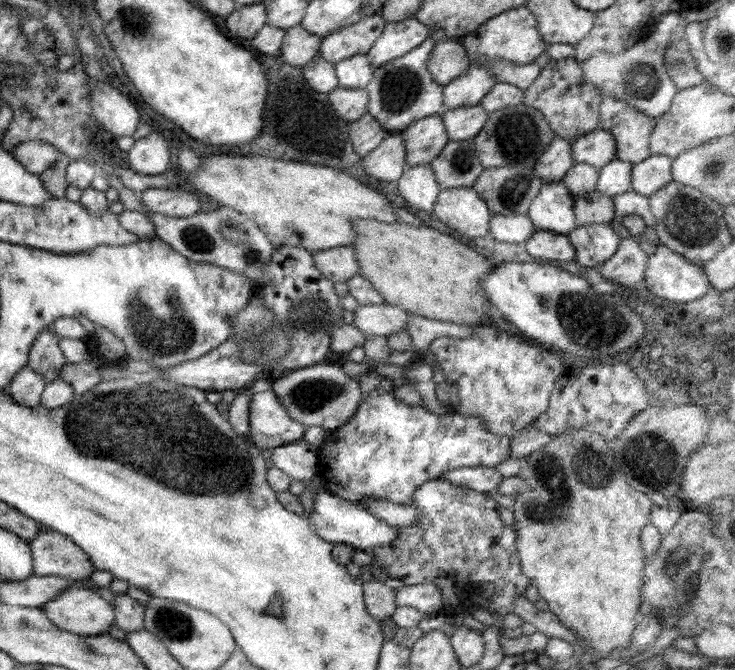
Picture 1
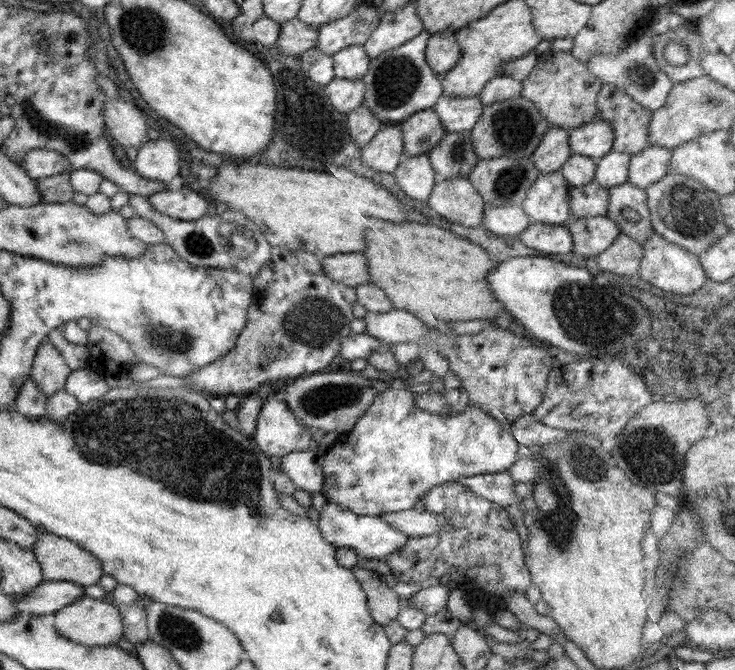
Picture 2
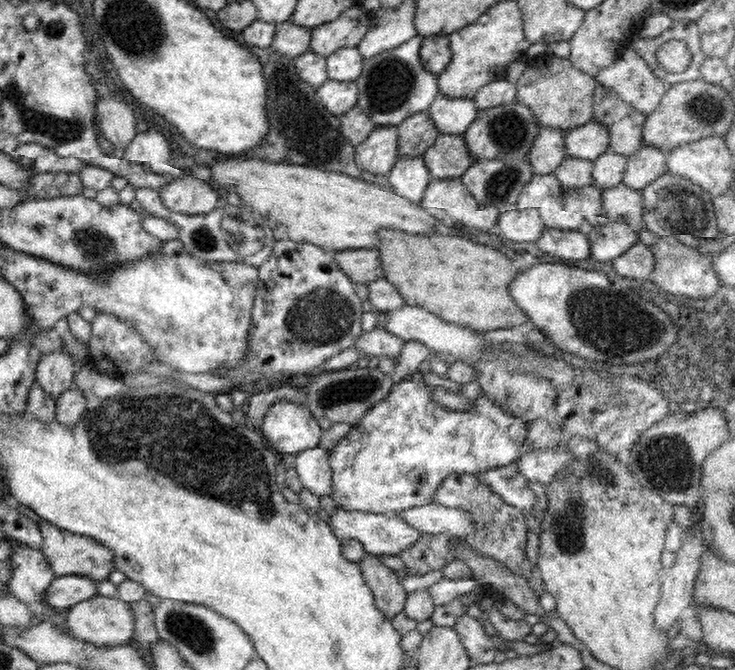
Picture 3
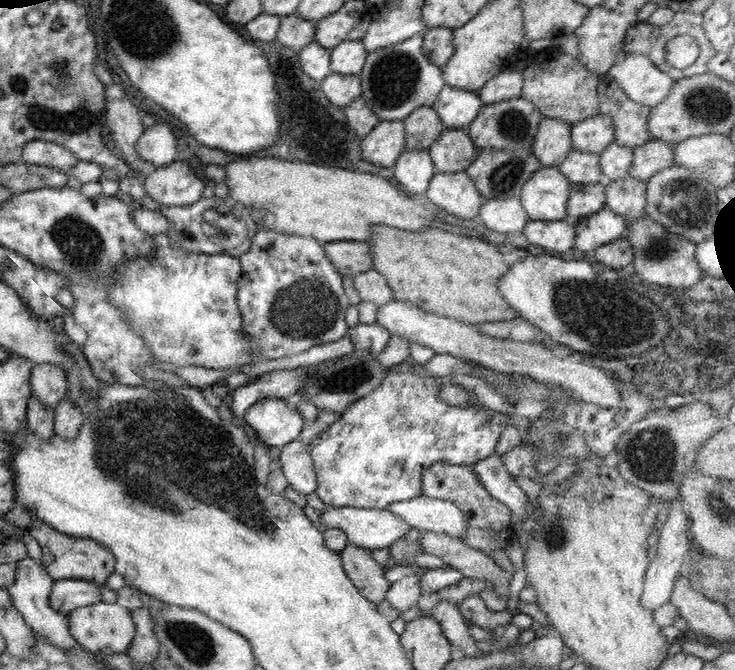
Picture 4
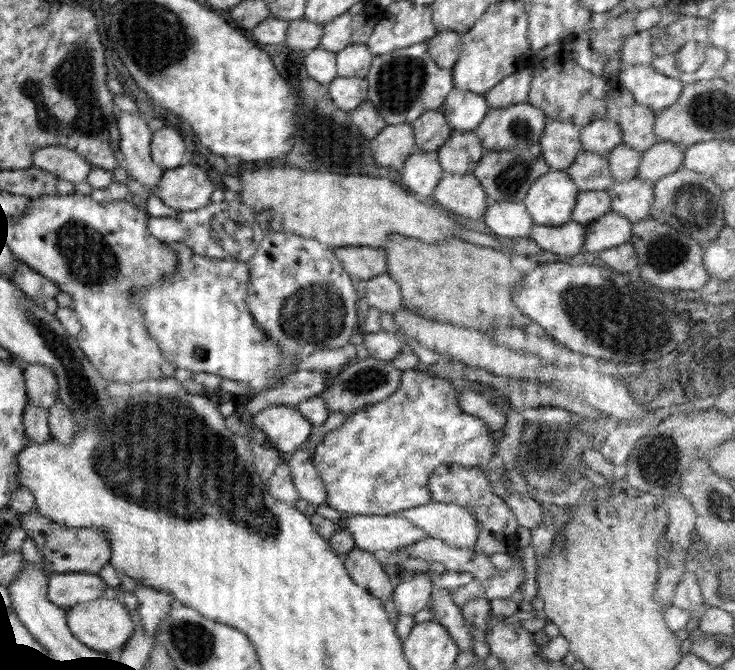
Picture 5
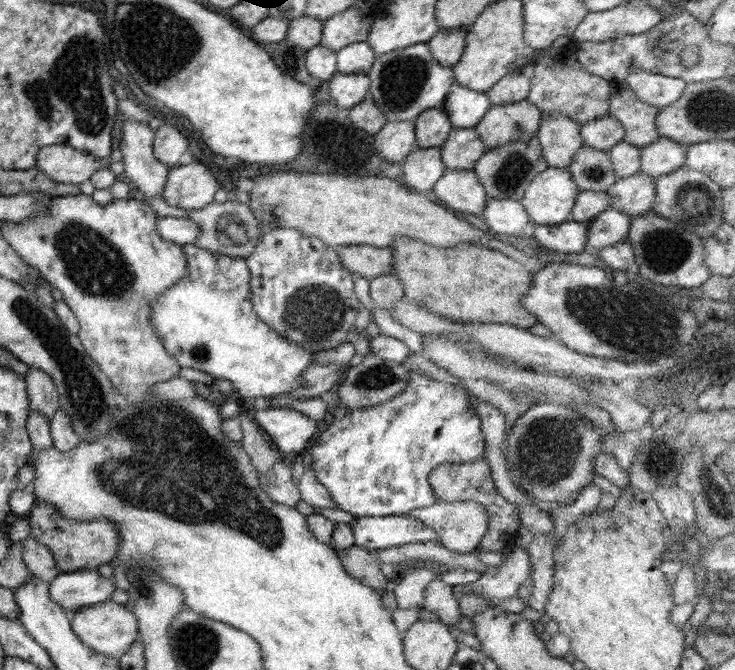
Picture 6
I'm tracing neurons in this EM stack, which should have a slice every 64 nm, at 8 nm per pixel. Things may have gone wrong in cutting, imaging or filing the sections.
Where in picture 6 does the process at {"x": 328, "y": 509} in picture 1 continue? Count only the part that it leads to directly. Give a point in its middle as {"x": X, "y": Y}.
{"x": 374, "y": 533}

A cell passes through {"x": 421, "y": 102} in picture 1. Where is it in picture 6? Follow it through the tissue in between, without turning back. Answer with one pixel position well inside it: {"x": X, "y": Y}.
{"x": 405, "y": 83}

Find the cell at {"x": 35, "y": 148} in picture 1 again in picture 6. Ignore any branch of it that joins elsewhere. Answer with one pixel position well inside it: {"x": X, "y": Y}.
{"x": 62, "y": 164}

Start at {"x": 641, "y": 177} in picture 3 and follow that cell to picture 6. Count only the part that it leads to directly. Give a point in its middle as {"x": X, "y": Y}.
{"x": 660, "y": 159}

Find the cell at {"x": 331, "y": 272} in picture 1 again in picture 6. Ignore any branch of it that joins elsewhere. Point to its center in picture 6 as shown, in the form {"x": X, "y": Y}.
{"x": 364, "y": 261}

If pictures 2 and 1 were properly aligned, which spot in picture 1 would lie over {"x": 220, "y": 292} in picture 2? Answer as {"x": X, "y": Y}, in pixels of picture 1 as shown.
{"x": 216, "y": 286}

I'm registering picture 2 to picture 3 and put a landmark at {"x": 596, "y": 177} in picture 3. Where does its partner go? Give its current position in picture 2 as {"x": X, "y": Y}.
{"x": 603, "y": 173}

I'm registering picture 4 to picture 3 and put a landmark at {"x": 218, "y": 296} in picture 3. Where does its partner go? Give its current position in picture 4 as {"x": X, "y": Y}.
{"x": 200, "y": 288}

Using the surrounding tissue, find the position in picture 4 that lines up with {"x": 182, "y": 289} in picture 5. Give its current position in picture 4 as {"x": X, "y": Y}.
{"x": 175, "y": 283}

